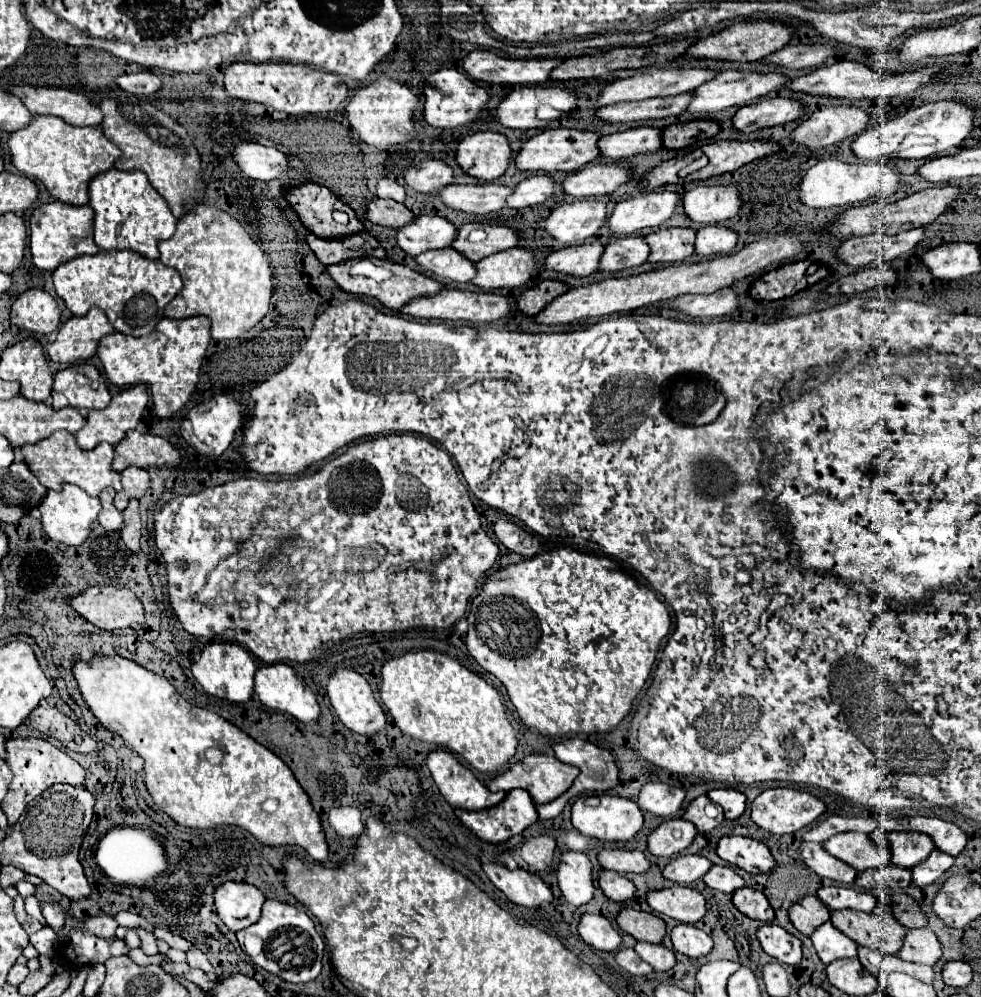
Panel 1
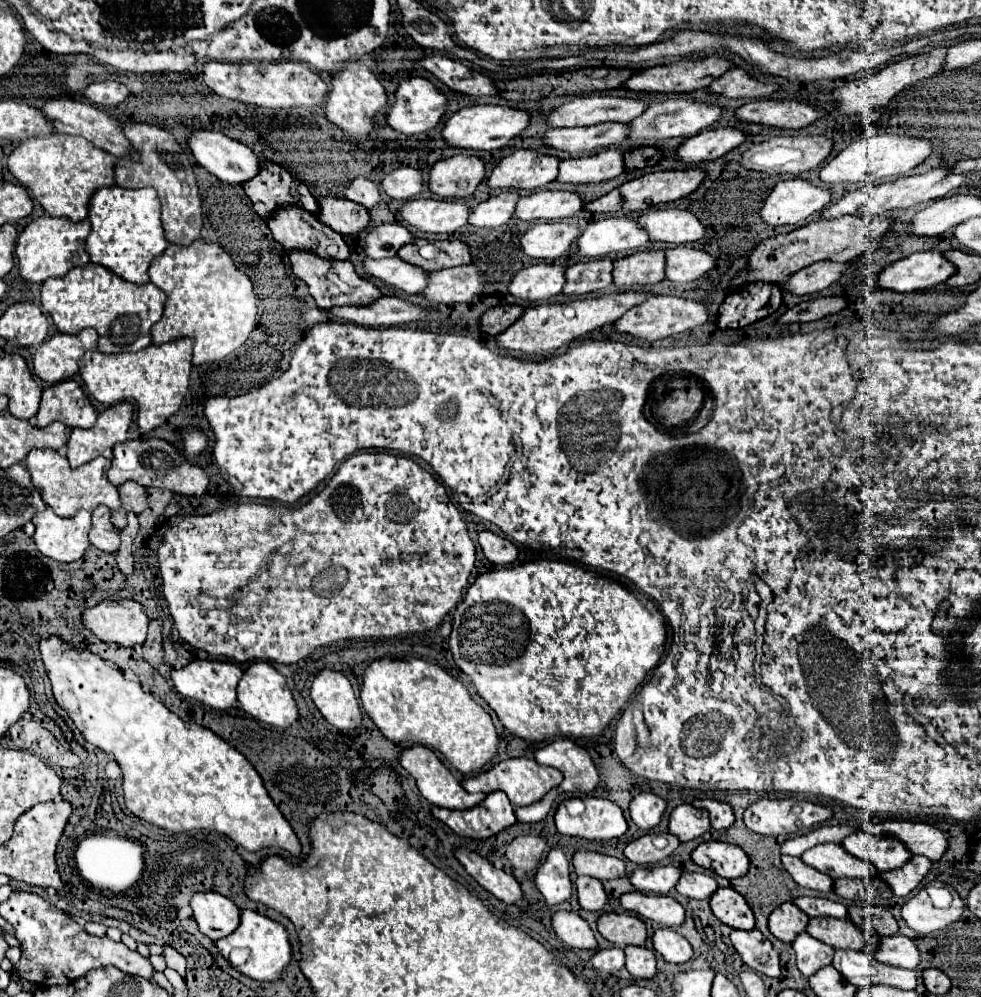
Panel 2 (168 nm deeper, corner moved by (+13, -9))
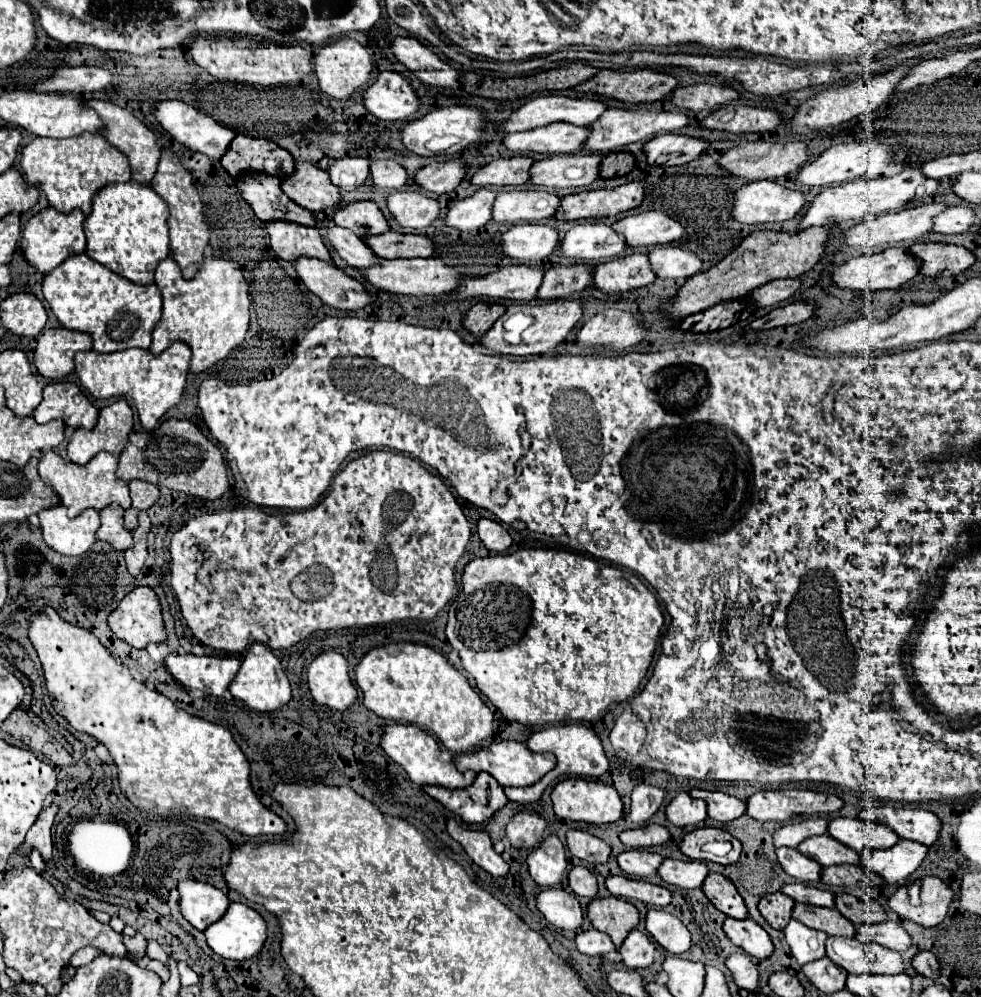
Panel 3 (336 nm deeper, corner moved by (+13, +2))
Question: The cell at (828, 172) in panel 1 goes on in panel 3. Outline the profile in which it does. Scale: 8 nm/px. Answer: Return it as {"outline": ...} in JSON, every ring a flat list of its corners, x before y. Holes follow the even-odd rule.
{"outline":[[772,180,752,182,736,190,732,218,742,224,766,224,794,218,804,206,804,194]]}

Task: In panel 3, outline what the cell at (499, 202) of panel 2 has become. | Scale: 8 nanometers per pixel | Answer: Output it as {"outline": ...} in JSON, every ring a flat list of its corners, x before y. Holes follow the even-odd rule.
{"outline":[[484,188,476,190,472,196,448,208,448,214,444,216,444,224,460,232,470,232,484,226,490,220,494,198,496,198,496,192,490,192]]}

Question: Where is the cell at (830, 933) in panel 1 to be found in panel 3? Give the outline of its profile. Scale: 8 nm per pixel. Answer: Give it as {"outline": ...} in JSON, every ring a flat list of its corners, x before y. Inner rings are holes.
{"outline":[[790,920,782,932,784,932,790,952,798,960,798,964,808,964,808,962,814,962,814,960,826,956,826,952,824,952,824,942,828,938,826,932,812,930,798,920]]}

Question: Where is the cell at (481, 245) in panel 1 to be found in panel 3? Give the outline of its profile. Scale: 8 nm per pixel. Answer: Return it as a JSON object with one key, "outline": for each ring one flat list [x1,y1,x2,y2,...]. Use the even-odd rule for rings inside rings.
{"outline":[[384,232,378,236,364,238,378,258,428,258,434,252,434,244,426,236]]}

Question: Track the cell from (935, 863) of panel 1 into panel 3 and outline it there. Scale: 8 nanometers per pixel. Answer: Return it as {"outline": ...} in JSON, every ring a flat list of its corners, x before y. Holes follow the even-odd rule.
{"outline":[[898,840,886,850,874,850,864,856,866,866,882,876,888,884,906,880,924,860,928,848,912,840]]}

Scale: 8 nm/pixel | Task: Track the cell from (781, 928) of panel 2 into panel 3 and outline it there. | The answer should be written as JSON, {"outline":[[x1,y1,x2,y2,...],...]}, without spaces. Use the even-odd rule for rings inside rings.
{"outline":[[774,892,770,896,764,896,758,902,760,914,776,930,782,930,788,924,788,920,792,918,792,908,794,908,794,900,790,900,782,892]]}

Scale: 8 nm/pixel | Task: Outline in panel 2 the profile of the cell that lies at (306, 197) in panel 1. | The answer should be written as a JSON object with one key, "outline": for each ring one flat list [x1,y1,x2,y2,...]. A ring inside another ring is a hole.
{"outline":[[262,161,260,173,242,187,244,187,246,195,252,199,254,211,264,221,270,219,270,215,274,215,274,211,288,207,288,205,300,207,304,211,310,211,310,215,318,217,320,205,318,205,316,197,310,193,310,189,276,163]]}

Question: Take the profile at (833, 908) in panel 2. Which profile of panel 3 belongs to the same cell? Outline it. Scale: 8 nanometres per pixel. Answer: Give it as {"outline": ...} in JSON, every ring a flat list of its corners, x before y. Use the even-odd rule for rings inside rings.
{"outline":[[786,884,780,888,782,894,790,896,794,902,804,902,804,904,812,904,812,906,826,906,826,908,834,908,834,894,828,890,820,890,816,886,810,884]]}

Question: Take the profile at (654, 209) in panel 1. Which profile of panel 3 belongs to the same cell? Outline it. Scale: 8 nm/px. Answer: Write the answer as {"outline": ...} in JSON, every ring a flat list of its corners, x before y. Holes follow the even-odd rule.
{"outline":[[578,222,560,240,562,256,578,264,598,264,602,260,612,260,620,256,624,248,624,238,602,222]]}

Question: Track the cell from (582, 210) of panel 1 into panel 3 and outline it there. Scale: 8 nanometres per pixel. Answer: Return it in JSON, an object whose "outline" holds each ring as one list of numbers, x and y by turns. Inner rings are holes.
{"outline":[[518,224,508,228,500,238,502,252,526,264,544,260,552,254,556,244,558,234,548,224]]}

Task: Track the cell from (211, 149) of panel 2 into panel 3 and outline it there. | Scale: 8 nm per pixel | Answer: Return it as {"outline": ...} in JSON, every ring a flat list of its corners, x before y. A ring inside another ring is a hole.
{"outline":[[160,100,154,104,154,118,156,122,180,144,184,144,186,148,194,150,194,152,202,152,214,160,220,160,224,156,224,152,228,150,230,142,234,140,234,130,220,126,218,122,214,122,210,116,206,116,204,112,180,102,180,100]]}

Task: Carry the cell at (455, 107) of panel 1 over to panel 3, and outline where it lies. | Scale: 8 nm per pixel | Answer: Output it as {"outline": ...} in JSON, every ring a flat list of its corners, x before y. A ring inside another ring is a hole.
{"outline":[[380,72,364,90,362,104,378,120,408,120,418,110,418,96,402,74]]}

